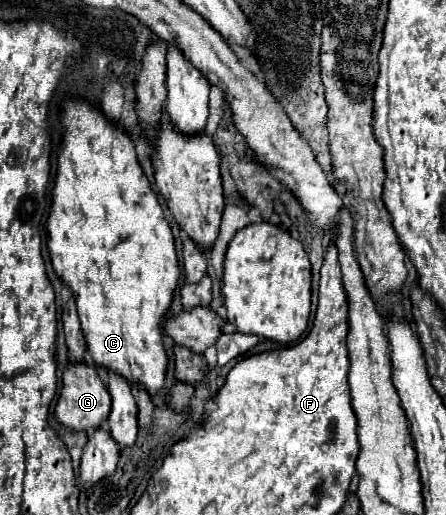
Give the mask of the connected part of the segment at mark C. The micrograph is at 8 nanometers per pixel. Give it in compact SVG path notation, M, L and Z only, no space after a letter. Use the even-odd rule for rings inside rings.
M64 103L62 123L66 125L66 133L58 155L52 209L46 223L48 251L56 275L70 287L76 299L82 333L86 337L86 347L94 365L112 371L108 373L108 391L112 395L112 411L108 417L110 435L120 447L132 447L138 437L138 409L136 399L130 393L130 385L142 385L148 393L158 395L164 391L164 379L168 371L162 323L170 311L180 279L174 235L156 193L138 165L134 143L126 131L118 123L110 123L88 103Z

